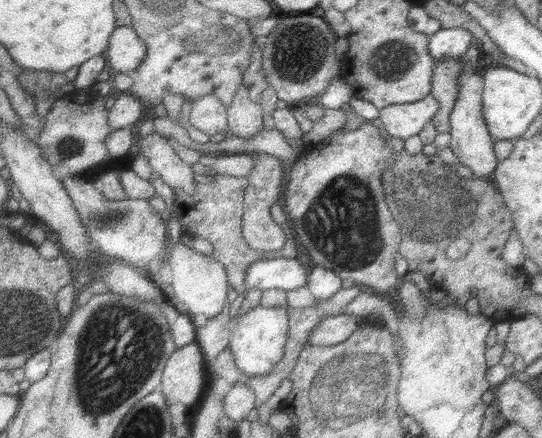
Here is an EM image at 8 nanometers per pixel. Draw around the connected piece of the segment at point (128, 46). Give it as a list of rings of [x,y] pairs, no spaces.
[[[117,25],[109,37],[109,49],[103,53],[111,73],[133,73],[145,59],[147,47],[137,39],[131,27]]]

